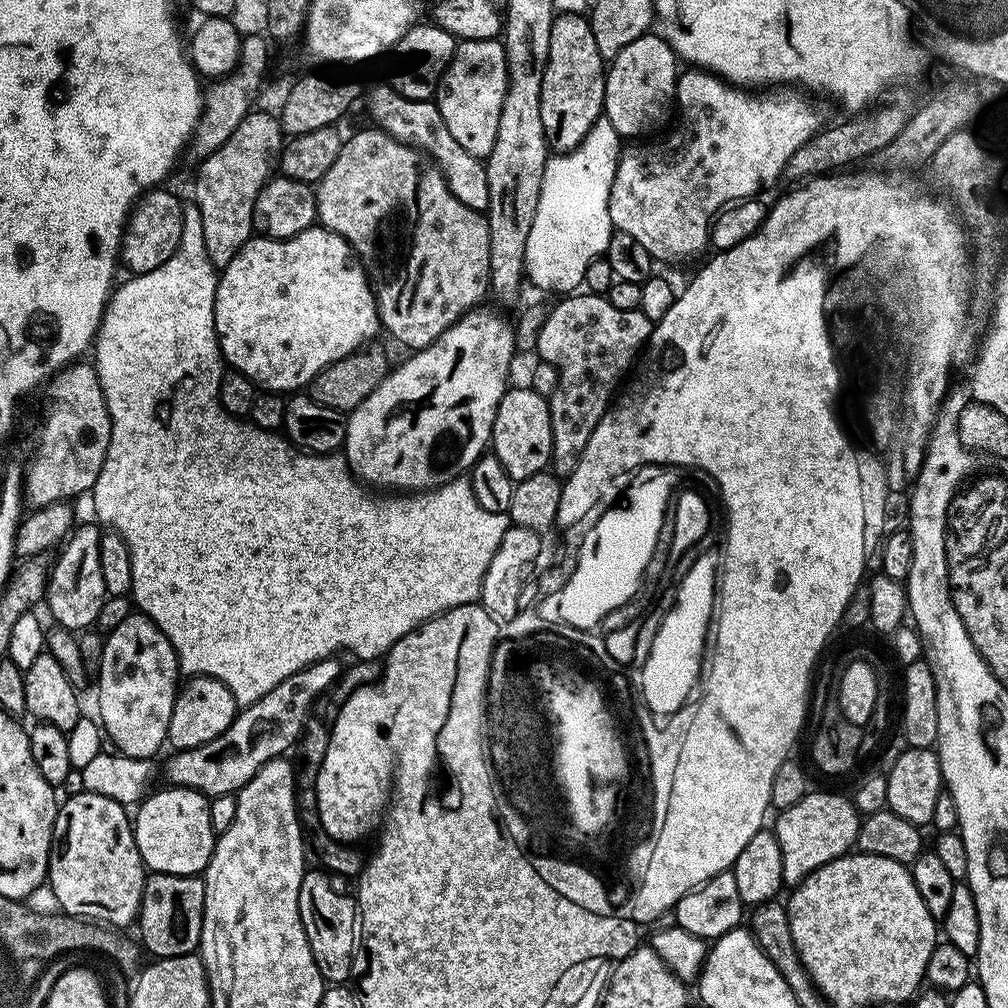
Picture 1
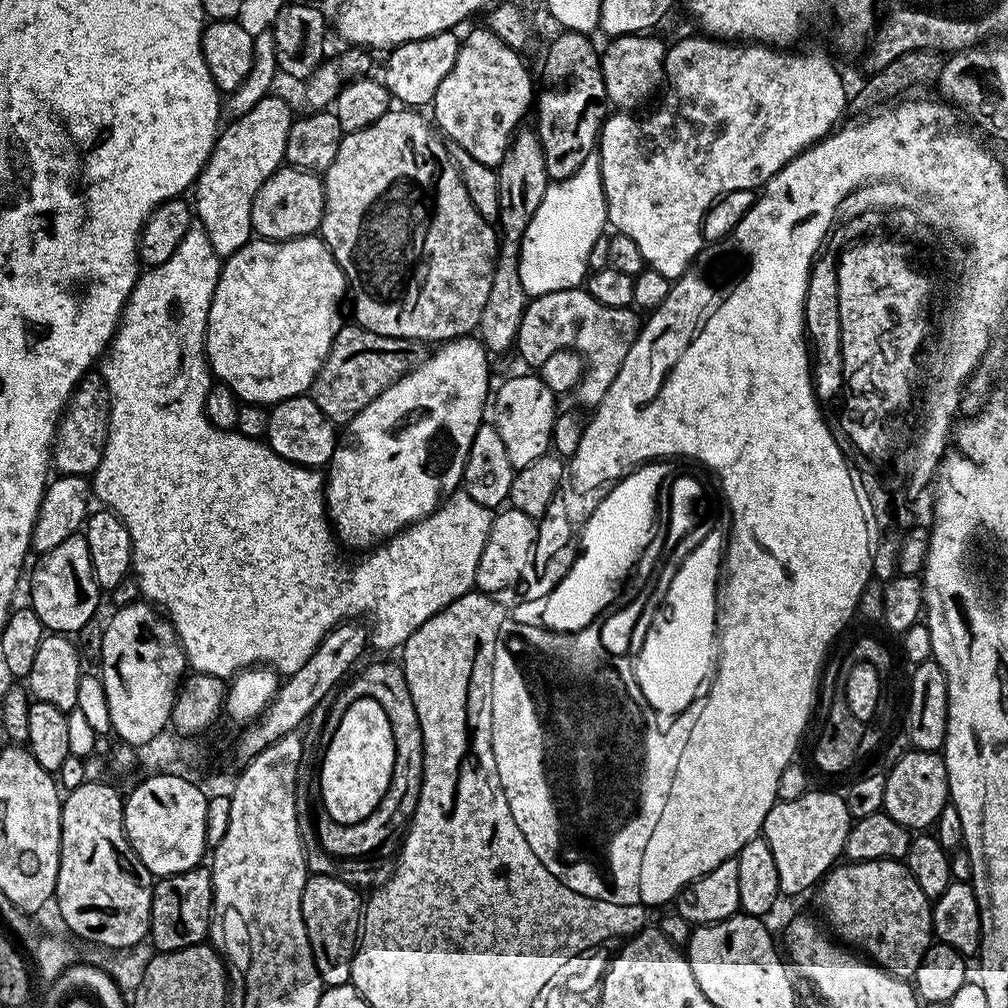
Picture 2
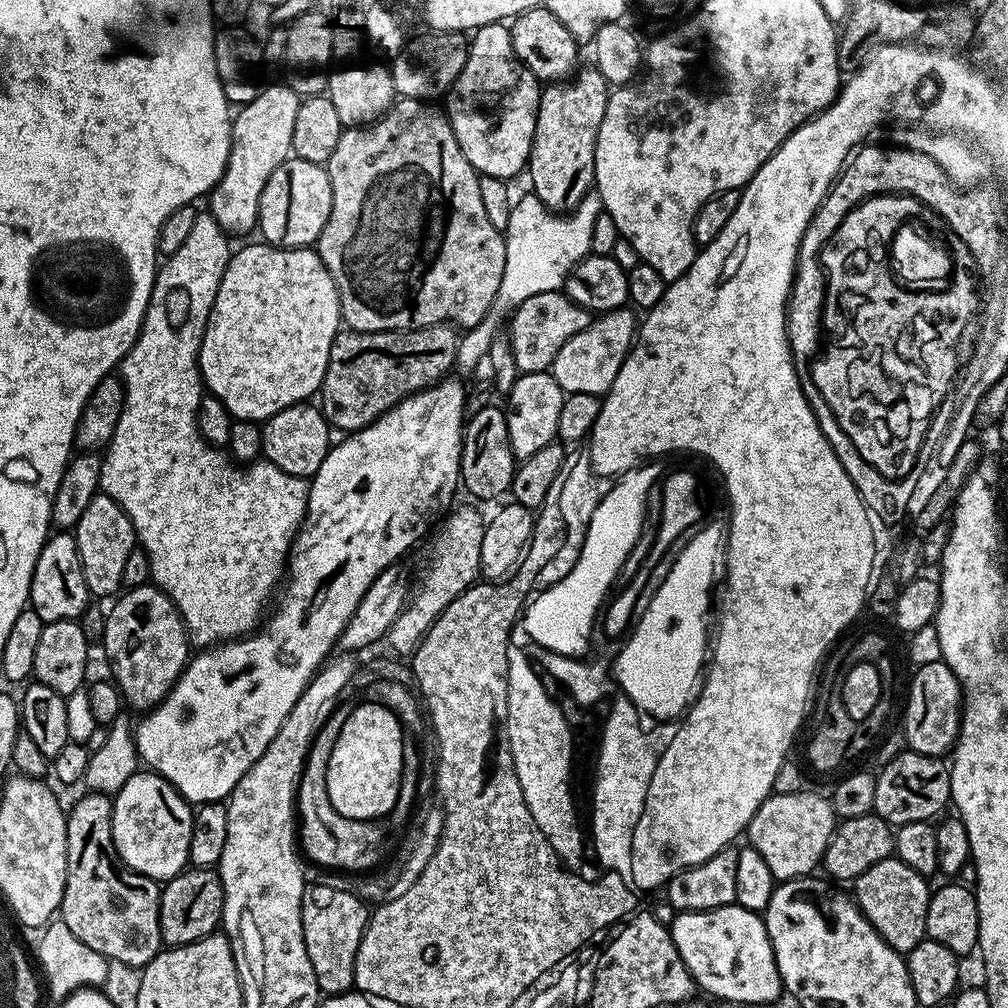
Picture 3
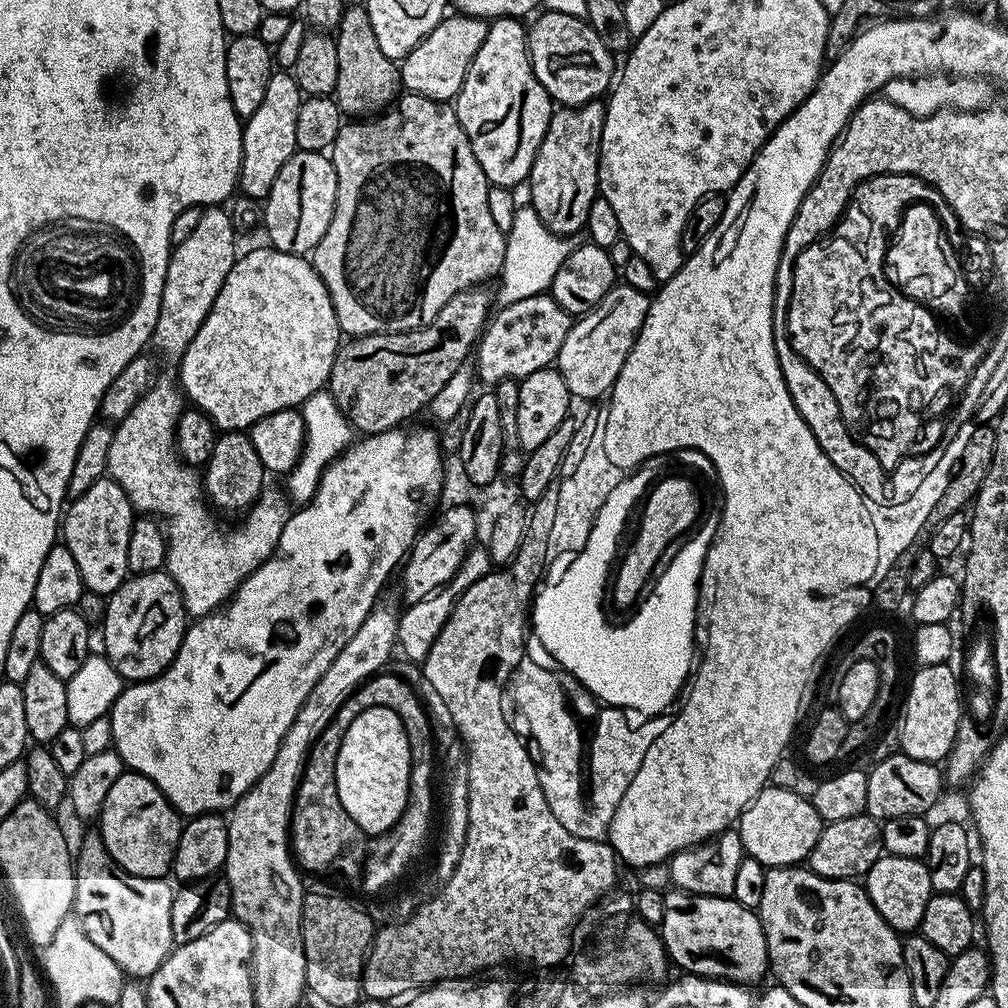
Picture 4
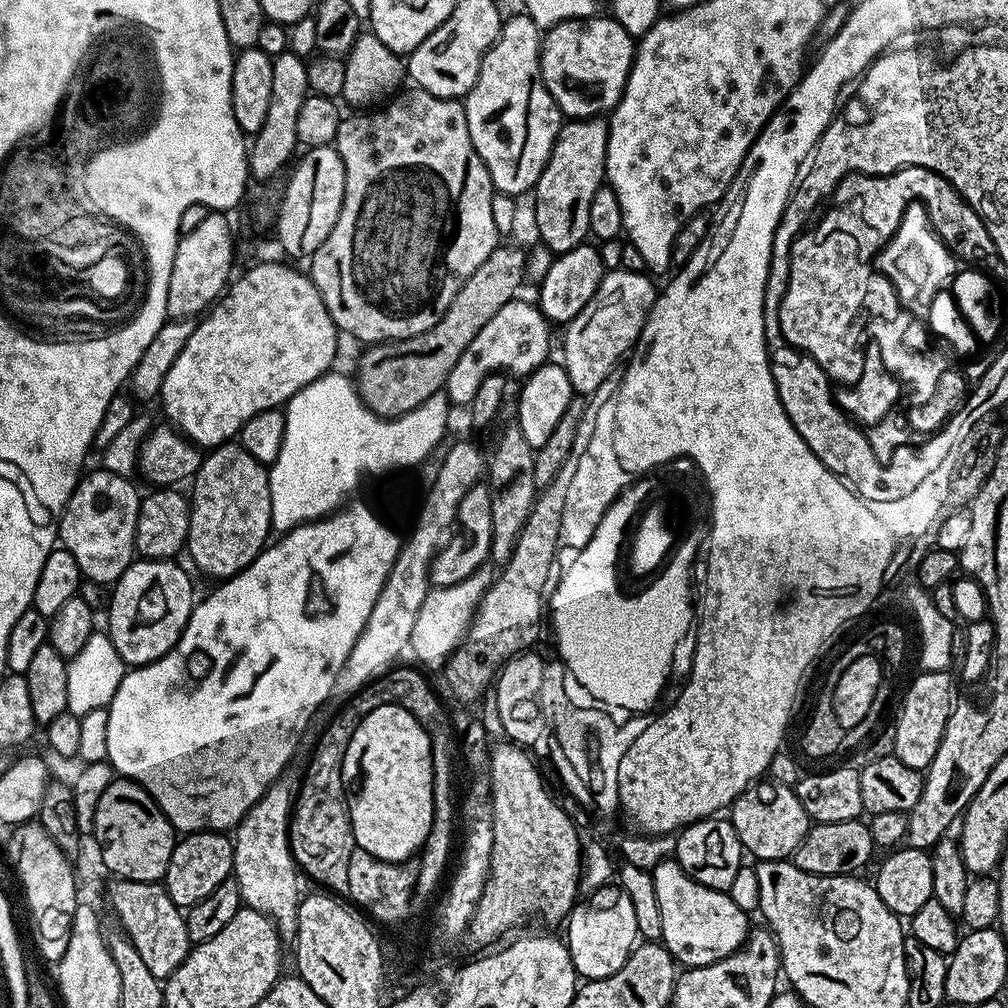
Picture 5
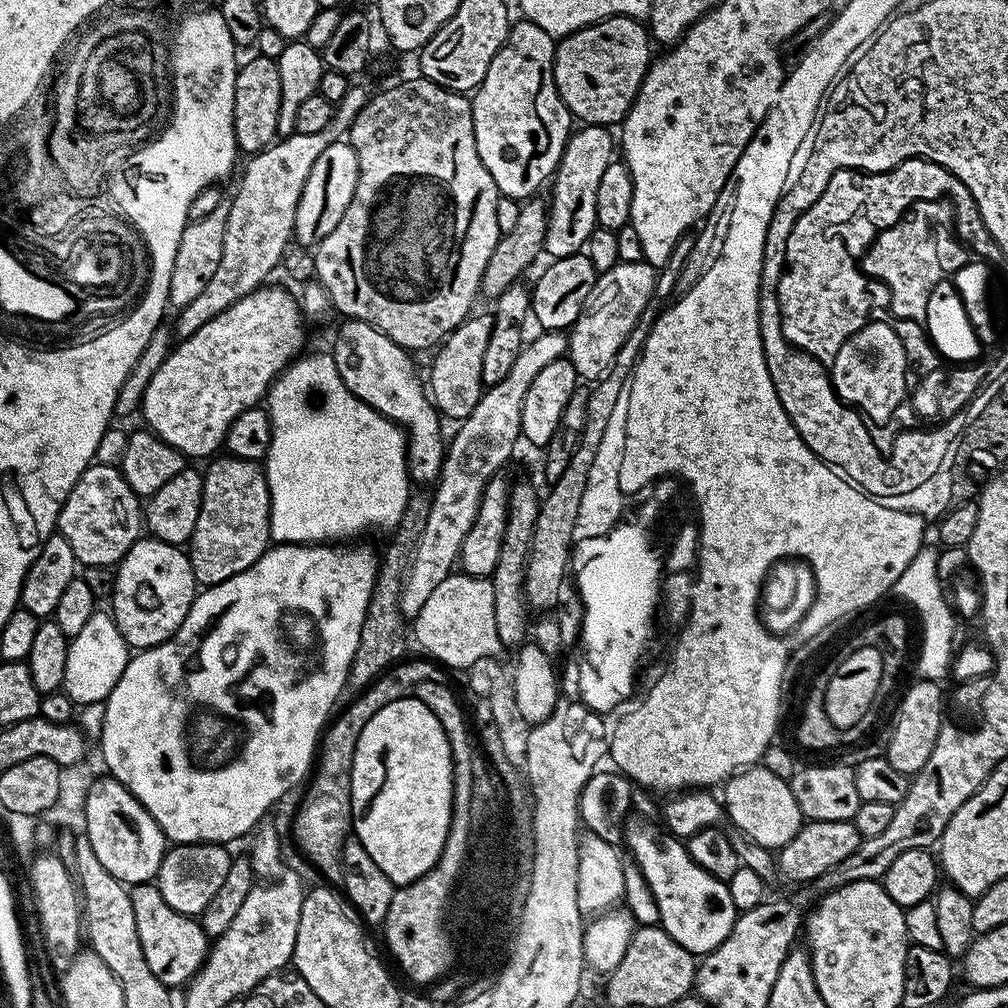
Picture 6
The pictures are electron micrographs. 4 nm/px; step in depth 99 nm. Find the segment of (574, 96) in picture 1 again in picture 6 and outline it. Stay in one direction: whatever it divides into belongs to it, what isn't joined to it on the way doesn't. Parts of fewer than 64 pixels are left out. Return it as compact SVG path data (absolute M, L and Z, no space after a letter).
M584 124L569 135L564 153L556 167L552 196L548 205L548 229L544 252L552 258L572 256L587 245L590 234L597 228L594 202L598 195L598 181L606 166L613 163L614 136L602 124Z

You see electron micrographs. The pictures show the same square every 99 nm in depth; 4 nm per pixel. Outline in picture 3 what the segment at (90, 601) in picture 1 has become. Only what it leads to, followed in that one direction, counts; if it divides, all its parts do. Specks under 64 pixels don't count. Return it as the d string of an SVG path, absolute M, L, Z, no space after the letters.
M57 531L45 540L34 566L28 599L31 608L45 624L59 620L79 620L88 608L90 593L82 574L82 562L78 558L78 542L71 531Z

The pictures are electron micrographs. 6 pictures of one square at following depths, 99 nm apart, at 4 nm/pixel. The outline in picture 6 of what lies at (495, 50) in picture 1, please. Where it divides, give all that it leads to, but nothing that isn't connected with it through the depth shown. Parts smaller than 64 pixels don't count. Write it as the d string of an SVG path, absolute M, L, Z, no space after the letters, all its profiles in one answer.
M525 18L508 30L506 42L494 54L486 78L471 97L478 154L490 170L501 196L517 202L535 197L555 173L574 128L574 117L556 89L552 67L557 41Z

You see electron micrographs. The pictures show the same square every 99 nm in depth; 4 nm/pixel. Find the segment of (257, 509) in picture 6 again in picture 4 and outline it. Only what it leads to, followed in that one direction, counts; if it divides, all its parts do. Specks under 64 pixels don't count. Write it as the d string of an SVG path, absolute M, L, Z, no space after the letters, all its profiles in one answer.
M221 431L214 442L214 454L210 454L208 463L202 468L204 495L210 501L211 507L217 513L247 513L265 491L264 479L266 473L262 466L262 458L258 458L254 442L250 442L247 431Z

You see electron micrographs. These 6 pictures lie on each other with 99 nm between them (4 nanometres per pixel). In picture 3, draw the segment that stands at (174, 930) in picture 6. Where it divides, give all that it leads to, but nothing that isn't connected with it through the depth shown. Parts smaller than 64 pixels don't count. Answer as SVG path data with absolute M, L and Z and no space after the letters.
M89 791L68 812L68 873L59 915L74 937L96 950L108 961L117 960L137 970L143 969L162 951L160 938L160 889L157 881L127 868L116 853L112 837L112 800L107 795Z

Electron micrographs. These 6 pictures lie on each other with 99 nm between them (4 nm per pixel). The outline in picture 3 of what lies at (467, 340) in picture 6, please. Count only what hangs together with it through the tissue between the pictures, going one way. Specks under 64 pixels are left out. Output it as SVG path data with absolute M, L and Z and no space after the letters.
M563 291L534 294L534 298L526 298L526 302L518 304L515 312L511 313L512 329L507 329L506 332L512 342L517 365L552 365L558 350L562 350L562 346L566 346L566 342L574 338L574 334L586 330L586 326L591 324L593 319L593 313L575 304L569 296L564 295Z

